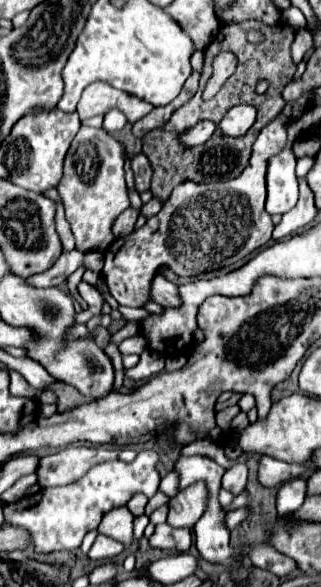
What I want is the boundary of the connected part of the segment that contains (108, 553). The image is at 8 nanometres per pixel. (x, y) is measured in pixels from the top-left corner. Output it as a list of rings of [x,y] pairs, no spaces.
[[[98,534],[98,538],[96,538],[96,542],[92,544],[88,556],[90,556],[92,560],[110,560],[110,558],[118,556],[120,552],[124,552],[124,548],[126,548],[126,546],[124,546],[122,542],[114,540],[114,538],[110,538],[110,536]]]

